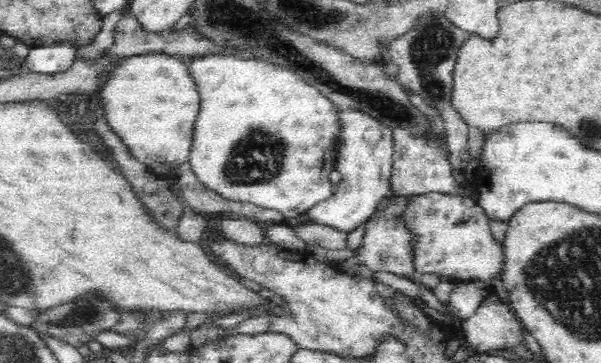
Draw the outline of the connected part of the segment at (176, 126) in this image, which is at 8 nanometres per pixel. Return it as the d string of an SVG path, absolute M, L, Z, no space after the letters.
M155 52L126 58L97 93L104 104L109 126L129 146L129 151L136 160L145 164L155 176L166 178L173 166L188 160L195 138L194 128L200 113L201 95L191 75L191 66L187 66L181 56Z

